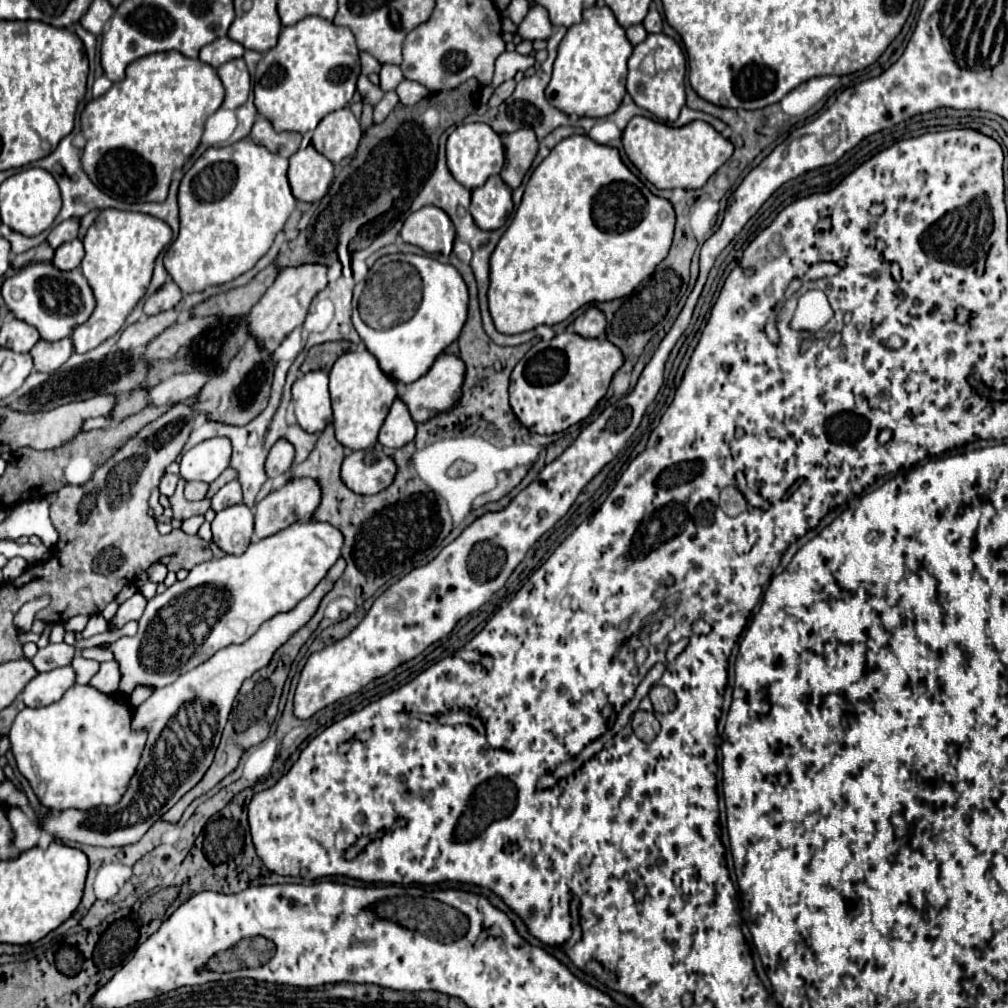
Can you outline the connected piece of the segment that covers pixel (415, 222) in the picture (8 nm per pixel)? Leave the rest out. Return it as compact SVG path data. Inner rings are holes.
M429 205L405 219L401 237L405 243L417 245L425 253L447 257L453 249L455 227L443 209Z

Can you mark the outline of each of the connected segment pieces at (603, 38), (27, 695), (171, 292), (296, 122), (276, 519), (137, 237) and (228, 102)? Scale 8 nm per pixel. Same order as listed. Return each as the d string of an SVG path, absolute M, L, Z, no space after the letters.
M609 7L587 9L583 13L583 21L569 27L559 45L553 77L545 89L547 101L565 115L607 117L615 113L625 95L627 59L631 51L633 45L629 45L625 29L617 23Z
M65 665L47 673L37 673L37 677L33 677L27 683L21 697L27 707L43 707L59 701L63 693L73 685L75 685L75 671L71 665Z
M167 279L161 289L157 289L143 305L145 315L157 315L163 311L173 309L181 301L181 289L175 285L173 279Z
M305 17L291 27L283 27L279 43L257 63L255 107L277 133L297 131L303 135L313 131L325 115L349 105L359 73L359 49L353 33L321 17Z
M313 479L287 481L279 491L269 493L263 501L255 505L255 537L265 539L269 535L275 535L277 531L283 531L293 523L307 521L317 509L319 499L321 499L321 489L317 489L317 483Z
M105 209L103 223L95 223L87 229L83 238L85 256L81 261L81 271L93 289L97 305L91 317L73 331L71 341L75 353L87 353L95 349L123 327L127 315L145 295L151 281L153 263L167 247L171 237L173 233L165 221L145 213L117 209Z
M233 59L217 69L217 75L225 87L225 109L237 109L247 101L251 89L251 77L243 59Z

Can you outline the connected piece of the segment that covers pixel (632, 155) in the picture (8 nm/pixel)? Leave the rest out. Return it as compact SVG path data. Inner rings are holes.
M633 117L623 129L623 149L639 173L657 189L701 189L707 179L733 155L729 139L721 137L709 123L693 121L681 129L647 117Z

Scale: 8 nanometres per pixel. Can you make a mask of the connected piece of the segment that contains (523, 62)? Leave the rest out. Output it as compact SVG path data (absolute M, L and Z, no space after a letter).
M503 51L497 61L495 61L495 77L493 77L493 87L501 85L507 79L513 79L517 71L527 71L529 67L533 67L535 59L533 57L525 57L519 55L515 51Z

